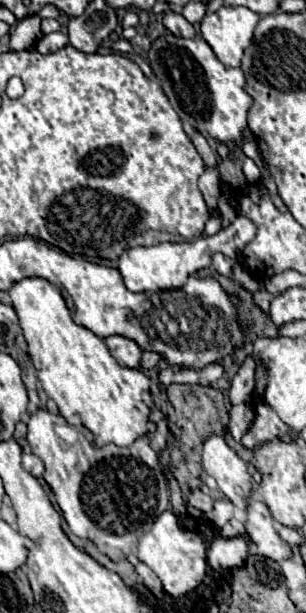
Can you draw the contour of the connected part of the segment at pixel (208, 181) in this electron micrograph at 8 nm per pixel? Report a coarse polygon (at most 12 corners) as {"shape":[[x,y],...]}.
{"shape":[[219,164],[205,166],[199,190],[209,208],[221,194]]}

